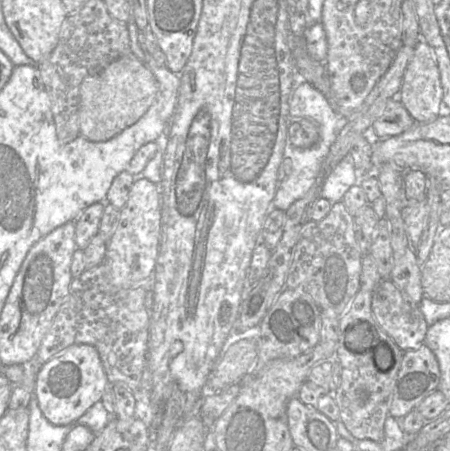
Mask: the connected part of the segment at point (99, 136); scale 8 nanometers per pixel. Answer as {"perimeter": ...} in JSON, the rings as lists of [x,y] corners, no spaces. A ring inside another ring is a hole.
{"perimeter":[[[131,51],[110,63],[80,86],[79,133],[92,142],[106,142],[136,123],[153,104],[158,83],[153,72]]]}

